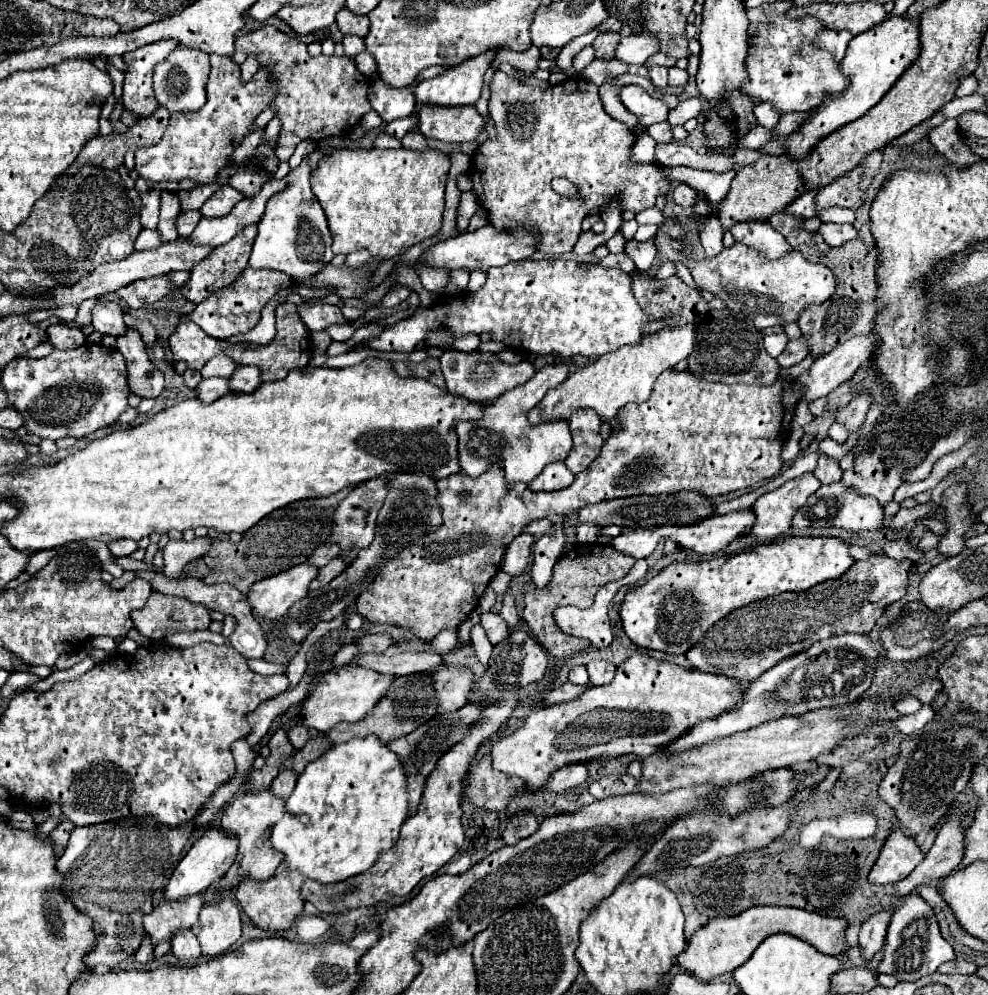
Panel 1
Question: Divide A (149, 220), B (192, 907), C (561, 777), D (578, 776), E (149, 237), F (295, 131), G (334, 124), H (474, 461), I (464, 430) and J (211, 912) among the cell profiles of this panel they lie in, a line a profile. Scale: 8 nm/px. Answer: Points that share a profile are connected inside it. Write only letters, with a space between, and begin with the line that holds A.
A
B
C D
E
F G
H I
J

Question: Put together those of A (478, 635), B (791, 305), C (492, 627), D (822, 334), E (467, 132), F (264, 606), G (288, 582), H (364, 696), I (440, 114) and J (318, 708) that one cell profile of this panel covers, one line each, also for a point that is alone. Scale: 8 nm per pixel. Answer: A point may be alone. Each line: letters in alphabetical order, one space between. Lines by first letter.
A
B
C
D
E I
F G
H J

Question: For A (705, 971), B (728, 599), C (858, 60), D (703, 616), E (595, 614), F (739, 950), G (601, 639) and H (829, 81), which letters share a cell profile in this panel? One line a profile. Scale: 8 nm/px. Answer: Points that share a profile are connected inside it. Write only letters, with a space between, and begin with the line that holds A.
A F
B D
C
E G
H

